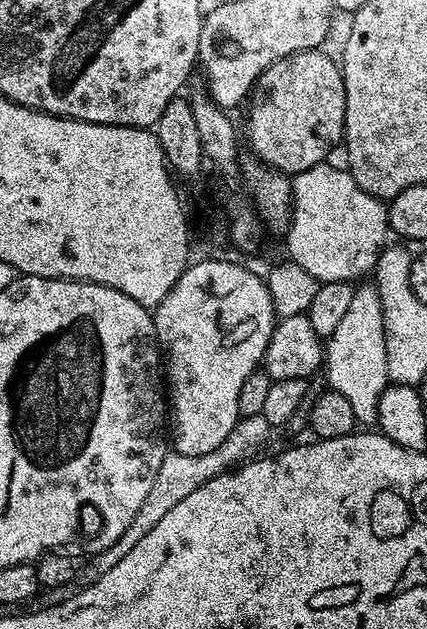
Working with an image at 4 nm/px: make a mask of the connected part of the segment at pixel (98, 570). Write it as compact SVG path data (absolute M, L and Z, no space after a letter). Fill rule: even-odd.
M264 415L242 417L234 425L234 429L230 429L230 437L226 437L226 441L210 453L187 455L178 453L174 449L169 450L164 456L162 466L158 468L158 477L154 477L150 497L146 497L146 501L142 501L142 509L138 509L130 529L126 529L126 533L122 533L122 537L118 541L114 541L114 545L103 548L97 559L89 558L85 562L80 572L76 574L75 586L77 588L88 587L94 581L98 581L98 577L110 573L110 569L114 569L114 565L118 565L118 561L122 561L122 557L126 557L126 553L130 553L130 549L134 549L134 545L138 545L138 541L142 541L142 537L146 537L146 533L150 533L150 529L154 529L154 525L158 525L158 521L162 521L162 517L166 517L166 513L170 513L170 509L174 509L174 505L178 505L178 501L190 497L190 493L194 493L194 489L206 485L206 481L223 475L225 471L259 456L263 452L260 450L263 449L268 434L270 434L270 428Z

